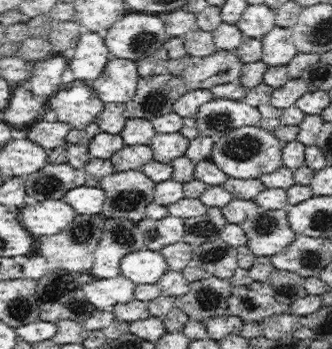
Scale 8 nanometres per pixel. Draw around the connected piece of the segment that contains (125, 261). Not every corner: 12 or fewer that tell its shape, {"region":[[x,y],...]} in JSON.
{"region":[[160,251],[122,256],[120,273],[138,285],[156,283],[168,267]]}

